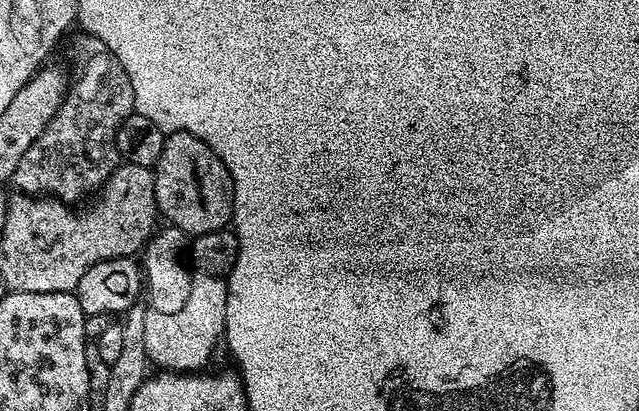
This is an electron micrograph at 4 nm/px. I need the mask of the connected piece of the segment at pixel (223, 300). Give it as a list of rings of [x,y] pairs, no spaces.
[[[195,272],[192,275],[192,286],[189,291],[189,299],[184,307],[175,314],[165,314],[149,308],[144,319],[144,349],[147,360],[154,366],[158,365],[164,371],[171,372],[199,372],[207,368],[208,361],[220,340],[225,334],[227,315],[227,285],[220,277],[207,273]]]

